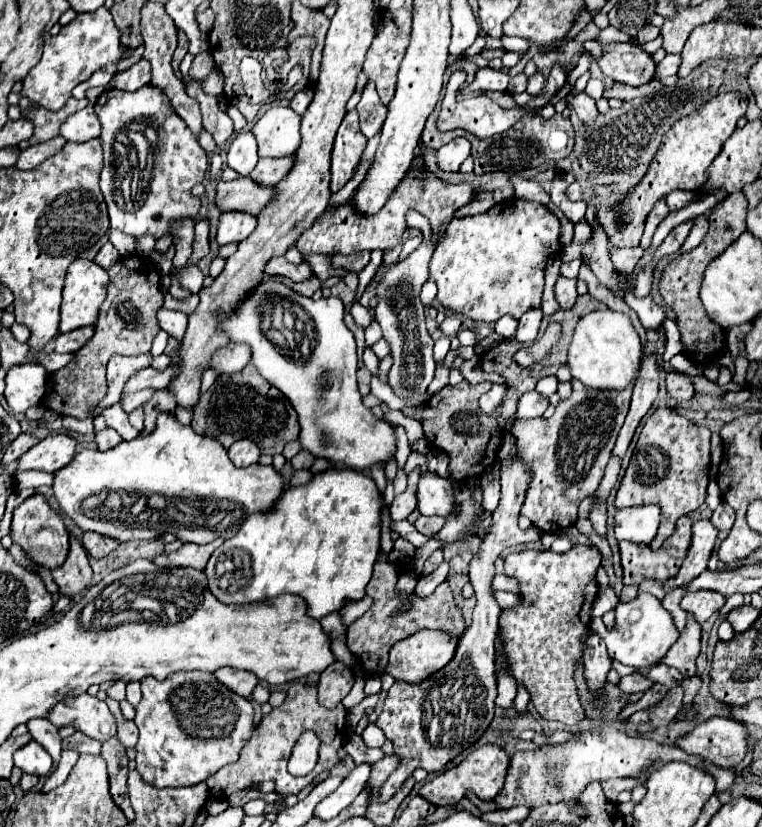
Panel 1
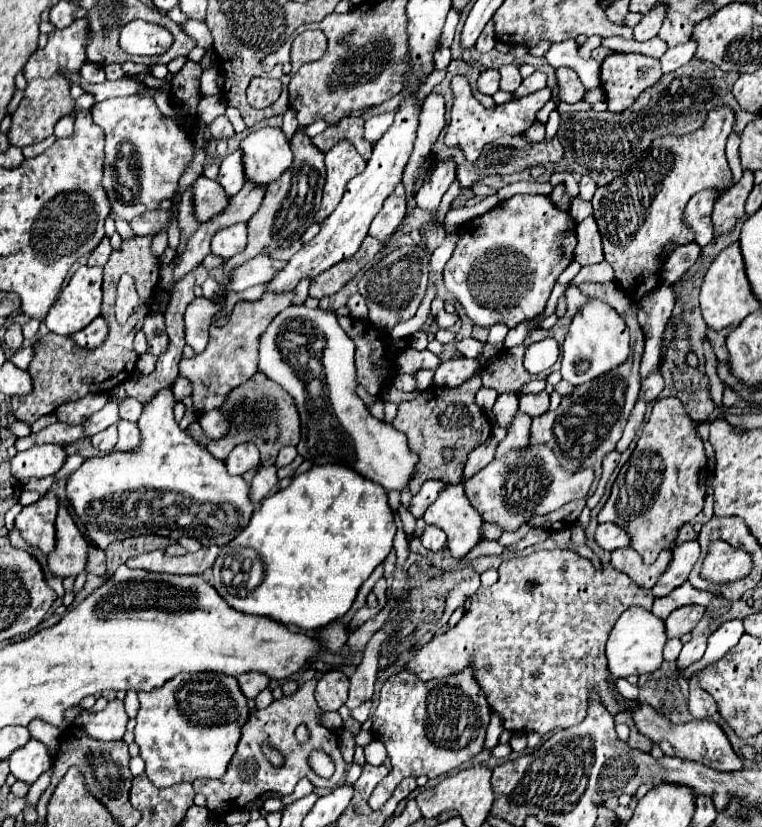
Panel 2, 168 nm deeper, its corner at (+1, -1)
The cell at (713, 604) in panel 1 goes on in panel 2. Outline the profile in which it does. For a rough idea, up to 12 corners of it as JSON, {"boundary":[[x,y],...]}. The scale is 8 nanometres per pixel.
{"boundary":[[681,606],[665,620],[669,638],[691,632],[705,606]]}

